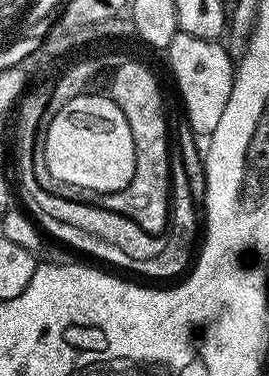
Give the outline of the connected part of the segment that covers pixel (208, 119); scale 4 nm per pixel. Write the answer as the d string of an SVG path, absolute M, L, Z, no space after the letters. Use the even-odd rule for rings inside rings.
M178 31L177 36L171 38L167 55L169 68L177 79L178 90L181 91L181 100L189 104L189 124L201 138L208 137L215 126L219 126L219 114L223 114L223 106L227 106L227 98L231 98L234 57L229 55L229 49L224 43L195 38L183 31Z

